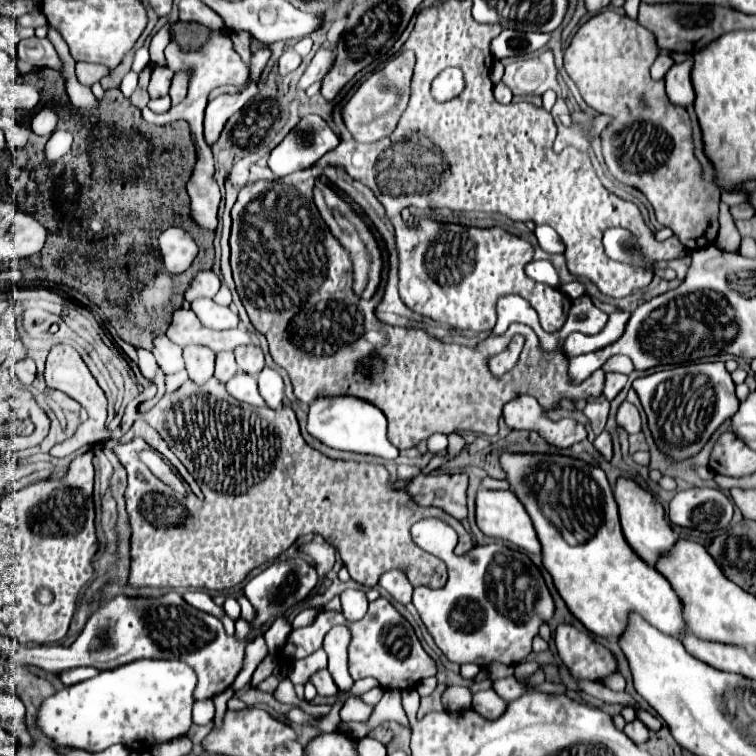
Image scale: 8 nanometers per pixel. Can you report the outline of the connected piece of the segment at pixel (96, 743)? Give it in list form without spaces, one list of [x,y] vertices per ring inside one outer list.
[[[139,659],[125,663],[117,669],[101,671],[97,677],[59,689],[39,709],[39,729],[51,737],[57,745],[69,745],[85,751],[101,751],[115,743],[125,745],[131,751],[147,751],[159,743],[167,743],[175,737],[183,737],[193,725],[193,691],[197,685],[197,673],[193,667],[179,659]]]

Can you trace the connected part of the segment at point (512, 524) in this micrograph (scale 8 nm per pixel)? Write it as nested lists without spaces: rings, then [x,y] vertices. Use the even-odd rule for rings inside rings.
[[[481,489],[477,493],[477,525],[489,537],[505,539],[505,541],[509,541],[509,543],[529,551],[529,553],[541,555],[541,541],[537,537],[533,521],[529,517],[525,505],[519,501],[519,497],[511,489],[507,489],[507,491],[487,491],[487,489]]]

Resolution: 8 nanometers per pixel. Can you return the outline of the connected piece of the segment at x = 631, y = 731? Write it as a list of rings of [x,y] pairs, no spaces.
[[[639,719],[627,723],[623,731],[625,731],[625,735],[629,735],[637,745],[643,745],[643,743],[649,739],[649,729],[647,729]]]

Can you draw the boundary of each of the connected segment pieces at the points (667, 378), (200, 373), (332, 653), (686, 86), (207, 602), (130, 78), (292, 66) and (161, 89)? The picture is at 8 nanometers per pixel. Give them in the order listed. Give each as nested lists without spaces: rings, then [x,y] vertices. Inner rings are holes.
[[[723,361],[717,363],[691,363],[669,371],[659,371],[633,381],[633,389],[641,399],[641,405],[649,419],[649,429],[659,451],[675,461],[683,463],[699,455],[711,435],[737,413],[739,401],[735,397],[735,385],[725,369]]]
[[[189,345],[183,349],[185,357],[185,367],[197,385],[209,381],[213,377],[213,367],[215,367],[215,353],[209,347],[199,347],[199,345]]]
[[[345,625],[333,627],[323,641],[323,649],[329,655],[329,673],[341,691],[347,691],[353,685],[353,679],[347,671],[347,647],[351,641],[349,633],[351,631]]]
[[[693,61],[675,63],[665,75],[669,101],[683,109],[691,107],[695,101],[695,93],[693,93],[693,85],[691,85],[691,65],[693,65]]]
[[[187,591],[187,593],[185,593],[185,601],[187,601],[189,605],[193,605],[193,607],[205,611],[205,613],[213,613],[217,619],[223,621],[227,633],[231,633],[231,635],[235,633],[235,621],[225,613],[223,607],[215,605],[213,599],[211,599],[207,593],[203,593],[203,591]]]
[[[129,71],[125,77],[123,77],[123,81],[121,81],[121,93],[129,99],[131,95],[133,95],[133,91],[135,91],[135,87],[137,87],[137,73],[133,73],[133,71]]]
[[[287,47],[283,51],[283,55],[279,57],[279,73],[281,75],[287,75],[287,73],[295,71],[299,65],[301,65],[301,57],[295,53],[293,47]]]
[[[153,67],[153,75],[151,75],[151,83],[149,83],[149,97],[157,99],[169,93],[171,87],[171,79],[173,79],[173,71],[167,67]]]

